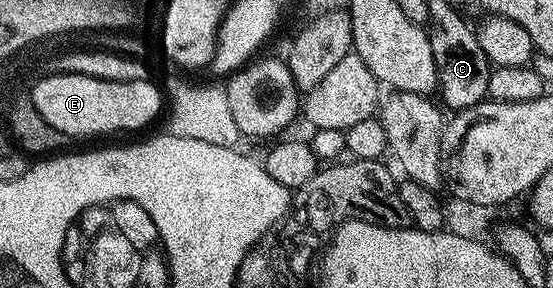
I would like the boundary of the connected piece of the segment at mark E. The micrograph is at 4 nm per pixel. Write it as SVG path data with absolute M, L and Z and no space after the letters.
M55 74L38 78L32 83L33 107L59 132L63 132L66 139L93 138L96 134L117 134L120 130L141 130L149 126L161 114L161 90L153 80L136 82L109 82L97 79L95 76L79 74Z

